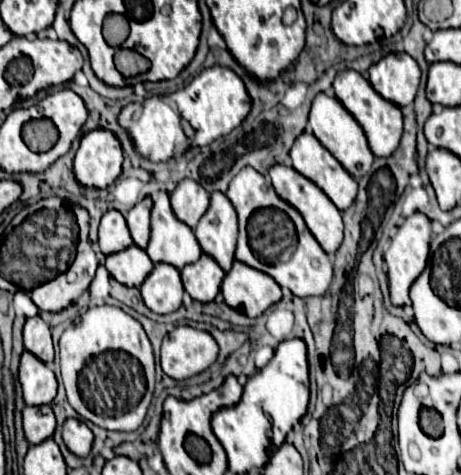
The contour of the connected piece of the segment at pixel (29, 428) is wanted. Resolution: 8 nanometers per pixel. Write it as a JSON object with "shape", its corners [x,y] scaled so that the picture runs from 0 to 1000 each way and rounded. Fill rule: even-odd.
{"shape":[[[54,855],[50,859],[50,905],[63,935],[85,935],[115,918],[119,876],[111,855]]]}

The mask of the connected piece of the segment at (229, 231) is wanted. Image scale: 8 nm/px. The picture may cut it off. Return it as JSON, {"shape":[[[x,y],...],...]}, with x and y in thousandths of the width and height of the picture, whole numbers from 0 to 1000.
{"shape":[[[484,404],[458,408],[458,434],[423,476],[423,497],[445,535],[453,535],[488,573],[505,560],[514,509],[514,451]]]}

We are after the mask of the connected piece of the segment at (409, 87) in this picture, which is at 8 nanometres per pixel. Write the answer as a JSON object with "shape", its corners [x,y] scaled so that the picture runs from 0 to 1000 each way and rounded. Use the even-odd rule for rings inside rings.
{"shape":[[[883,109],[839,114],[800,143],[805,181],[866,227],[896,215],[909,185],[909,139]]]}

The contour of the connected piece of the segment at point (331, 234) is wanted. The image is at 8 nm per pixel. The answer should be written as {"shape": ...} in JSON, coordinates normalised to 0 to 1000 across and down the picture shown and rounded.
{"shape":[[[597,345],[588,358],[584,358],[584,371],[588,371],[588,387],[597,396],[597,404],[618,421],[627,425],[631,434],[640,434],[653,455],[662,459],[675,493],[683,497],[683,505],[696,514],[696,522],[722,539],[727,526],[735,522],[735,509],[744,509],[744,463],[740,463],[740,446],[731,442],[731,434],[709,417],[709,408],[688,396],[675,379],[666,379],[662,371],[653,371],[640,354],[631,349],[614,349],[614,345]]]}

